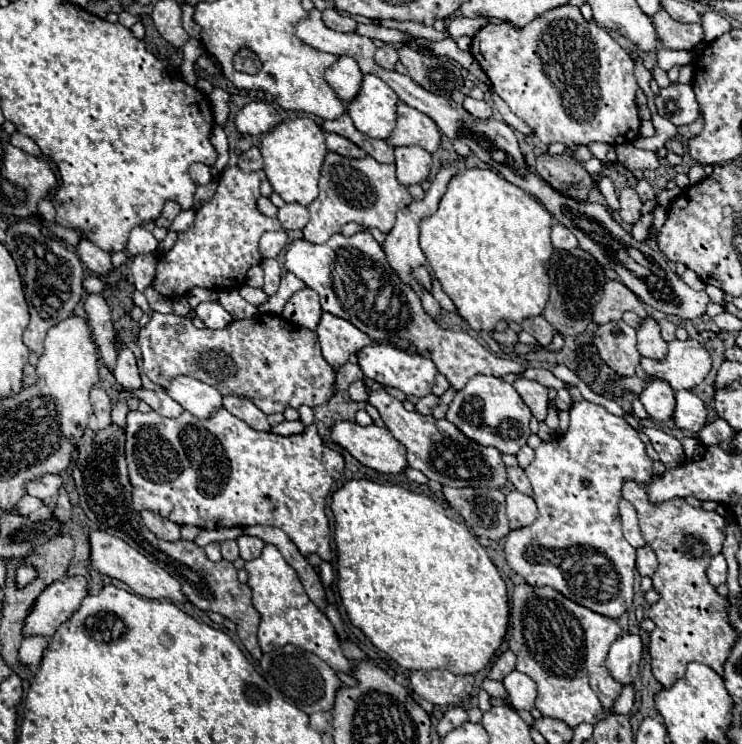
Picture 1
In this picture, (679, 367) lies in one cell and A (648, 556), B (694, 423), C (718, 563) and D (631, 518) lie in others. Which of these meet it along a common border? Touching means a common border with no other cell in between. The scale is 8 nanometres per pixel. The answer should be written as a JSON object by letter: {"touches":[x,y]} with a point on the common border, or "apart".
{"A":"apart","B":{"touches":[684,389]},"C":"apart","D":"apart"}

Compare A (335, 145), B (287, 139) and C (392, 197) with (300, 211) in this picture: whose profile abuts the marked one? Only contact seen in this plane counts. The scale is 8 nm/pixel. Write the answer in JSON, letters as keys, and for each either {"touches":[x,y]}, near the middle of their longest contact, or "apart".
{"A":"apart","B":{"touches":[296,202]},"C":{"touches":[308,217]}}

